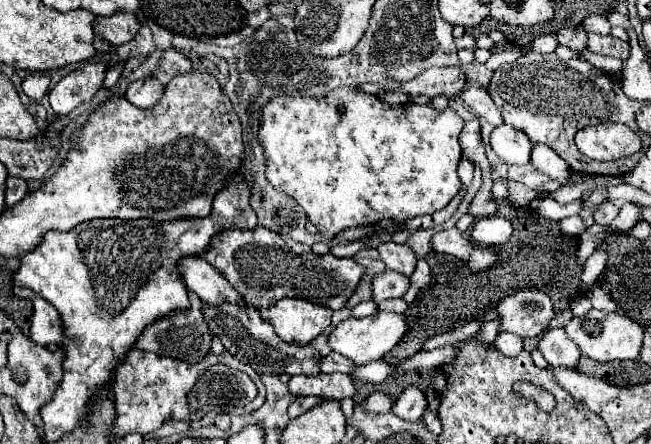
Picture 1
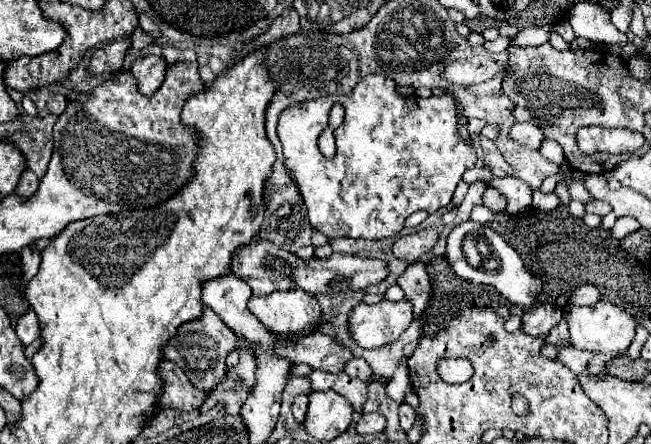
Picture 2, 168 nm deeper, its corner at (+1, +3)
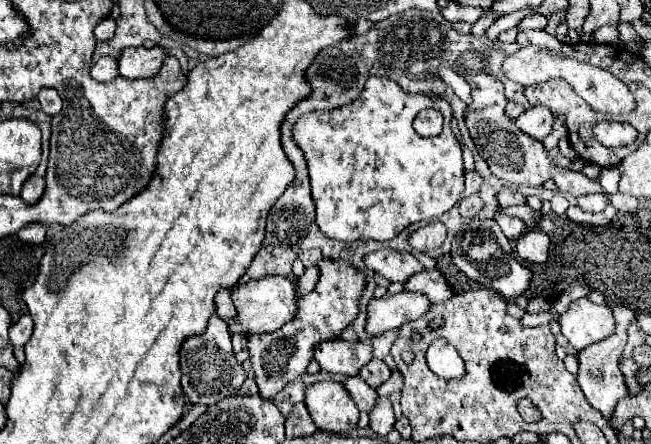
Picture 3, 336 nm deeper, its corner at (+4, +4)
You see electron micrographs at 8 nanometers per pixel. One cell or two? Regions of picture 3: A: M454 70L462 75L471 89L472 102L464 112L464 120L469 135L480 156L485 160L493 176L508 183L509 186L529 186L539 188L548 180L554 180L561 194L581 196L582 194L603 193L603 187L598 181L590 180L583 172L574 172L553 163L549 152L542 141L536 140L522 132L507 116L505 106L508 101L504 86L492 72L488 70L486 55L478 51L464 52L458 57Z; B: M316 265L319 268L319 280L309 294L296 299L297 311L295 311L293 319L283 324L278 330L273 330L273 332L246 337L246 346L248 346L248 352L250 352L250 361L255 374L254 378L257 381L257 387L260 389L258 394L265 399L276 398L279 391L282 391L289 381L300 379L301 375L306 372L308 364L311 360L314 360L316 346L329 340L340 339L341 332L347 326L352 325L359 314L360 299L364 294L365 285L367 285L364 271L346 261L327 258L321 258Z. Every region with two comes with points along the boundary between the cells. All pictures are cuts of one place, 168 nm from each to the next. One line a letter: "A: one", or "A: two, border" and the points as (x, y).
A: one
B: one

